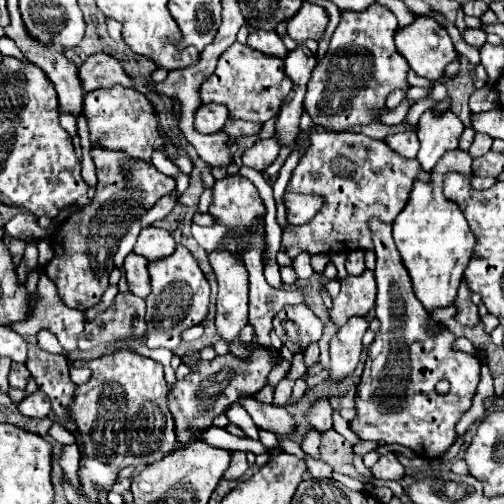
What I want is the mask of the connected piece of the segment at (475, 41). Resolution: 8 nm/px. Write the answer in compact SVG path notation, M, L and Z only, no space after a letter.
M466 28L466 30L462 32L462 38L464 38L470 46L480 48L480 46L486 42L486 32L484 32L484 30L474 30L474 28Z

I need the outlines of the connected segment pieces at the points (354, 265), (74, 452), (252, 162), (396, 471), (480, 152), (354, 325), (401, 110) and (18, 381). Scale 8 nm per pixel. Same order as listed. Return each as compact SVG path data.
M352 250L352 252L348 252L346 270L348 270L348 274L354 274L354 276L360 276L360 274L366 270L366 268L364 268L364 252L362 252L362 250Z
M76 444L66 445L63 448L63 454L60 465L69 480L71 486L80 495L83 494L81 491L81 485L78 481L77 471L79 469L80 454Z
M266 138L266 140L258 140L254 144L254 148L250 148L248 152L244 152L242 162L258 172L266 170L276 158L278 158L280 146L276 142L276 138Z
M388 452L380 456L378 462L372 466L372 474L380 480L400 480L404 476L404 466L392 452Z
M476 132L474 142L472 142L472 146L470 146L470 156L472 156L472 158L480 158L480 156L484 156L484 154L490 150L490 144L492 144L492 138L490 138L488 134L480 134L480 132Z
M352 316L330 340L330 376L344 378L348 376L360 358L362 336L368 330L368 316Z
M402 100L394 110L384 110L380 122L382 122L382 124L400 124L400 122L404 120L404 116L406 116L406 112L408 112L410 106L412 106L412 102Z
M14 362L12 368L10 368L10 374L8 374L8 382L10 382L10 386L16 386L16 388L24 390L28 376L30 376L30 372L28 372L26 364L16 364Z

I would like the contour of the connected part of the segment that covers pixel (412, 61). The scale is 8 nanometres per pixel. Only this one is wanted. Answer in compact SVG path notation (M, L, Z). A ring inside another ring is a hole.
M416 16L416 20L408 26L402 26L396 30L394 34L394 42L396 42L396 48L398 52L406 58L406 62L410 64L410 68L422 76L422 78L428 78L430 82L438 80L446 68L448 62L456 60L458 58L458 52L446 32L444 26L440 26L434 18L430 16Z

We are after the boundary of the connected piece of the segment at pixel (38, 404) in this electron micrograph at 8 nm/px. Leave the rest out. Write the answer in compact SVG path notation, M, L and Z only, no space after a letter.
M36 390L26 394L26 398L18 404L18 410L28 418L44 418L50 414L50 398L42 390Z

